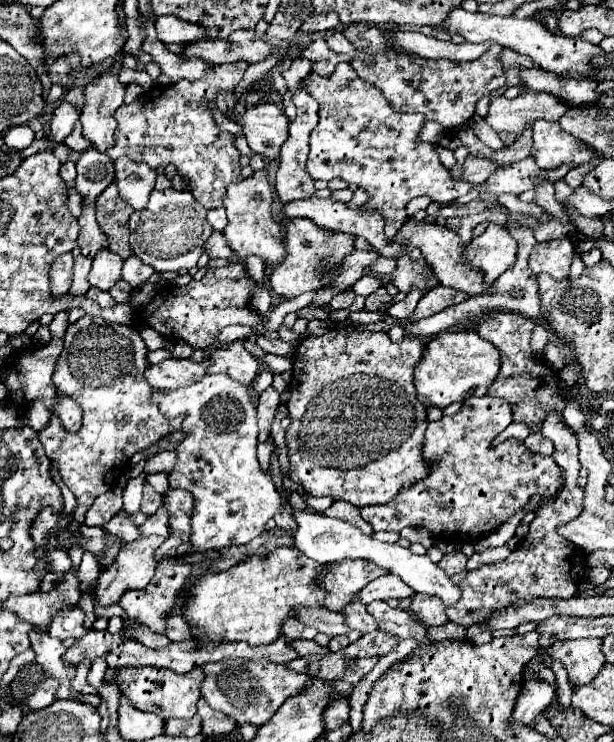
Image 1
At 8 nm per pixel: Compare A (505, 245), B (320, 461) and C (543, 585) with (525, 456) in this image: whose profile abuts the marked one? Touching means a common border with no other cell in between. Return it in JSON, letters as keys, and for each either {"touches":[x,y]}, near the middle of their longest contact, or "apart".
{"A":"apart","B":{"touches":[414,481]},"C":{"touches":[560,472]}}

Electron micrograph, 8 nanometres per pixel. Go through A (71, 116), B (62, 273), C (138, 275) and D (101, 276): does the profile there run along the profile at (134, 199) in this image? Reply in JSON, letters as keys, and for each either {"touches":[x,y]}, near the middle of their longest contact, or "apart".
{"A":"apart","B":"apart","C":"apart","D":"apart"}

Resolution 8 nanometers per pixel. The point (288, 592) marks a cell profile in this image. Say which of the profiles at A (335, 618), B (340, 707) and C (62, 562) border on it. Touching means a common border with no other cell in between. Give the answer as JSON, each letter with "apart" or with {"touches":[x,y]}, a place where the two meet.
{"A":{"touches":[306,607]},"B":"apart","C":"apart"}

